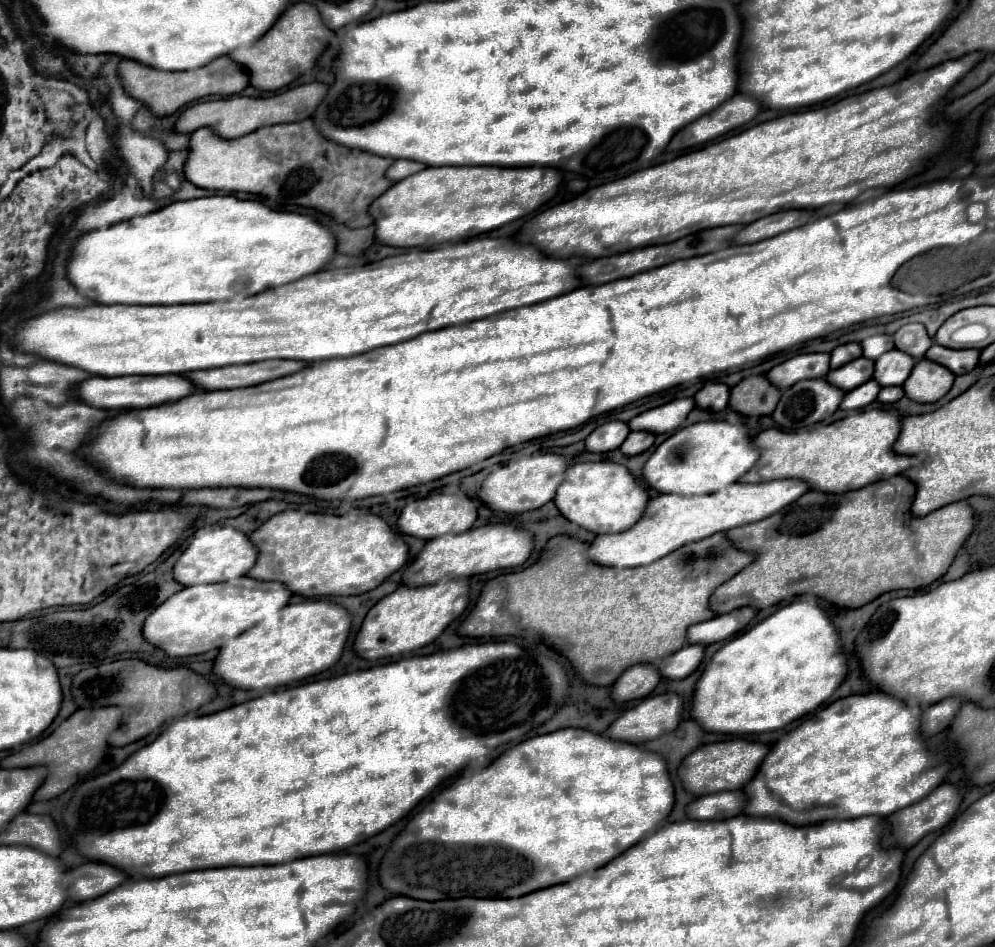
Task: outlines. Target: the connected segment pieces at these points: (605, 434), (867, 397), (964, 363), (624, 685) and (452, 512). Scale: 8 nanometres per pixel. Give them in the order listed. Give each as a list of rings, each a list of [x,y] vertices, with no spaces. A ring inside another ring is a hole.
[[[612,420],[606,422],[602,426],[598,426],[586,440],[586,450],[588,452],[610,452],[620,448],[620,444],[624,442],[624,438],[630,434],[628,424],[620,422],[620,420]]]
[[[868,380],[868,382],[864,382],[864,386],[858,386],[856,390],[846,392],[842,402],[840,402],[840,408],[842,410],[860,410],[860,408],[866,408],[868,404],[872,404],[876,400],[878,392],[880,392],[878,382]]]
[[[932,344],[924,358],[952,370],[952,374],[968,374],[970,370],[974,370],[974,366],[978,364],[978,350],[952,350],[952,348],[944,348],[940,344]]]
[[[638,664],[628,668],[610,688],[610,698],[614,702],[628,702],[646,698],[656,684],[660,682],[660,674],[650,664]]]
[[[434,492],[426,498],[412,500],[404,506],[404,510],[398,518],[398,530],[400,530],[400,534],[406,534],[406,536],[432,540],[432,538],[438,538],[444,534],[460,534],[464,530],[470,530],[476,516],[478,516],[476,504],[468,496],[464,496],[460,492],[452,492],[452,494]]]

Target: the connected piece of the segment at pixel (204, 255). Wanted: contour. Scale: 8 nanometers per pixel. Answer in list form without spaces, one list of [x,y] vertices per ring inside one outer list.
[[[206,196],[206,198],[174,202],[170,206],[156,210],[156,212],[136,216],[128,222],[118,222],[118,224],[82,234],[72,248],[72,256],[68,260],[66,270],[68,270],[68,280],[72,282],[72,286],[82,296],[88,296],[92,302],[98,302],[98,304],[194,304],[194,302],[228,300],[232,296],[254,296],[254,294],[264,292],[268,288],[276,288],[276,286],[294,282],[302,276],[308,276],[308,274],[322,270],[332,260],[334,252],[336,252],[336,240],[332,238],[330,230],[326,226],[322,226],[320,222],[316,222],[312,216],[296,214],[296,212],[276,212],[276,210],[270,210],[268,206],[256,202],[256,200],[238,200],[234,196]]]

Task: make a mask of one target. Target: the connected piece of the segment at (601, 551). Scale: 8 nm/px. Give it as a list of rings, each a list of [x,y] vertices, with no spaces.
[[[772,480],[760,484],[740,484],[734,482],[724,490],[704,496],[678,496],[678,494],[660,494],[652,498],[636,526],[618,532],[596,536],[588,548],[592,562],[612,568],[636,568],[652,564],[658,558],[664,558],[672,550],[678,550],[684,544],[698,542],[718,532],[728,532],[736,526],[764,520],[784,506],[800,498],[808,486],[802,480]]]

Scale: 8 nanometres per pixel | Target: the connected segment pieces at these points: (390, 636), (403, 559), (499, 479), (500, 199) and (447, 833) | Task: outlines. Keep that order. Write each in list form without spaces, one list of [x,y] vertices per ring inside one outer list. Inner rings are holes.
[[[448,580],[422,588],[406,588],[400,586],[390,596],[382,598],[376,606],[366,614],[356,640],[354,652],[364,660],[380,660],[394,658],[400,654],[408,654],[422,646],[432,644],[452,620],[456,620],[468,606],[468,580]]]
[[[286,510],[268,518],[252,534],[258,558],[248,578],[284,582],[292,594],[304,598],[356,596],[374,590],[408,562],[408,546],[400,534],[374,514],[346,516]]]
[[[542,452],[532,458],[520,458],[490,472],[478,488],[478,498],[494,512],[520,514],[528,510],[538,510],[540,506],[544,506],[554,498],[556,488],[564,480],[564,472],[566,472],[566,460],[556,454]]]
[[[444,166],[424,168],[392,188],[370,206],[374,236],[394,248],[432,248],[444,242],[468,240],[532,214],[558,190],[562,174],[556,168],[494,168],[494,166]]]
[[[564,728],[556,730],[552,734],[542,734],[542,736],[532,736],[508,750],[504,750],[492,764],[488,764],[482,770],[472,770],[460,774],[450,786],[440,790],[424,808],[422,812],[414,814],[414,818],[404,826],[400,834],[390,842],[384,858],[380,860],[378,866],[378,882],[384,890],[396,896],[408,896],[416,900],[444,900],[444,898],[518,898],[524,894],[530,894],[534,890],[542,890],[566,880],[572,880],[580,874],[586,874],[588,870],[596,870],[604,864],[608,864],[612,858],[620,856],[624,850],[640,842],[648,832],[654,832],[666,816],[672,810],[674,802],[674,792],[672,792],[672,782],[666,772],[666,762],[660,754],[642,750],[634,744],[628,742],[614,742],[606,738],[604,734],[594,734],[588,730],[580,728]]]

